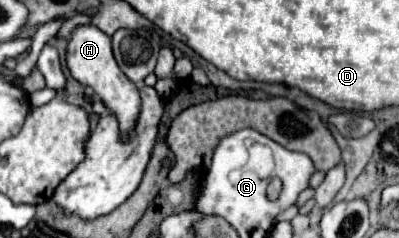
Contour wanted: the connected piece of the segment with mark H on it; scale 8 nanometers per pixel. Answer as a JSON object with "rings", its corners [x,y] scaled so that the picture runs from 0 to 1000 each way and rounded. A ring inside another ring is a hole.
{"rings":[[[198,101],[178,134],[163,235],[168,235],[168,286],[173,286],[178,319],[193,345],[218,353],[243,387],[243,403],[268,437],[268,454],[283,479],[293,479],[303,555],[318,563],[338,529],[338,504],[348,487],[353,412],[348,412],[343,361],[328,336],[318,336],[318,319],[298,286],[298,269],[293,269],[293,252],[283,235],[278,160],[263,134],[253,134],[248,118],[238,118],[233,101]]]}

